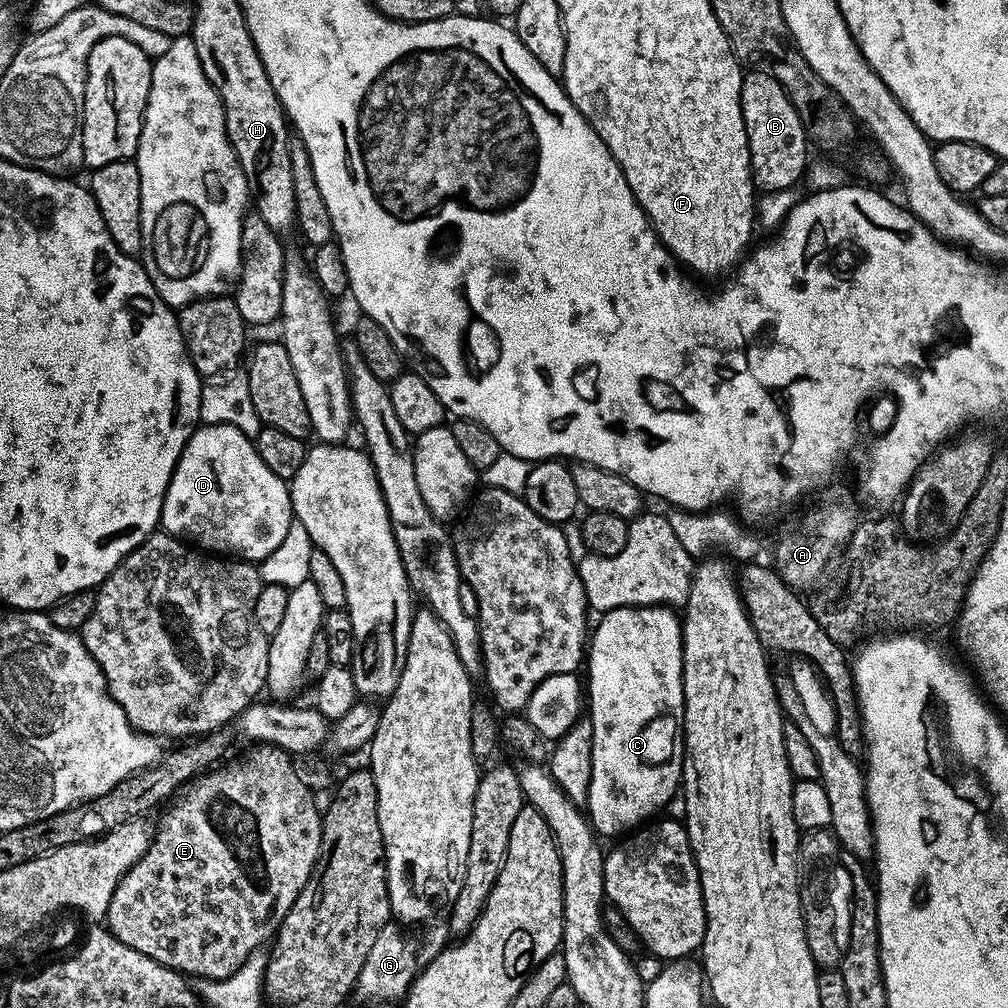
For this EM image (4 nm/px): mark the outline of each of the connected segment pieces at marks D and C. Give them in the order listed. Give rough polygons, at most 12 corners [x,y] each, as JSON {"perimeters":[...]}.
{"perimeters":[[[204,424],[159,527],[261,562],[295,516],[342,574],[357,693],[387,698],[414,593],[367,451],[316,442],[290,482]],[[619,608],[586,648],[601,837],[684,774],[684,634]]]}

